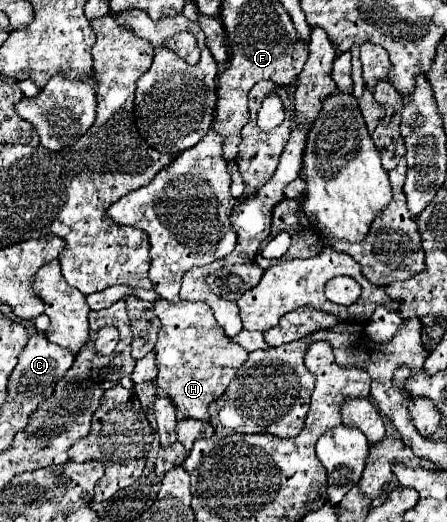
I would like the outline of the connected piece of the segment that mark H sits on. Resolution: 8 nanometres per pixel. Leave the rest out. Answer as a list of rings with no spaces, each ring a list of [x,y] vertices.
[[[159,298],[155,300],[155,314],[161,320],[159,340],[155,344],[159,368],[157,384],[187,418],[205,422],[209,420],[209,404],[225,392],[237,370],[245,364],[249,352],[223,334],[213,310],[201,300],[169,302]]]

